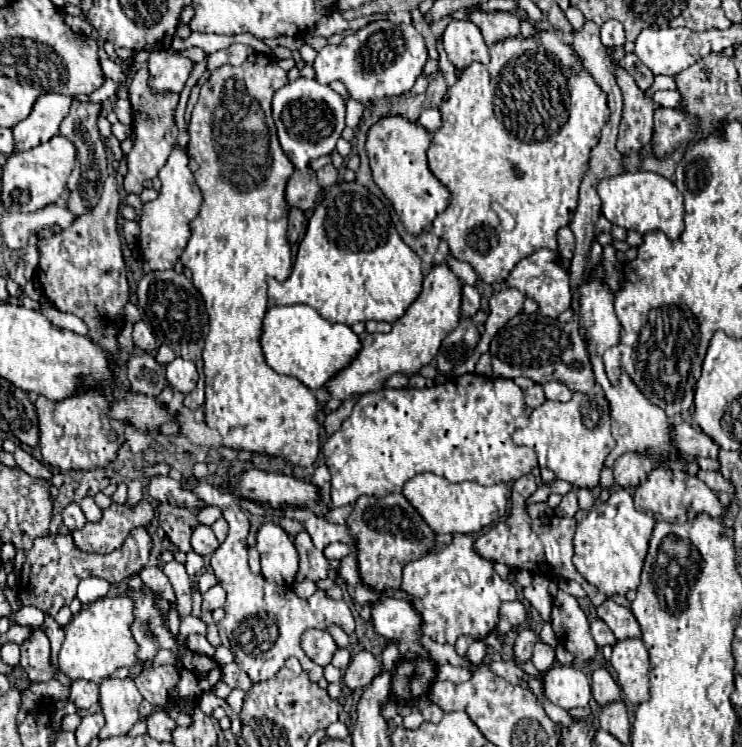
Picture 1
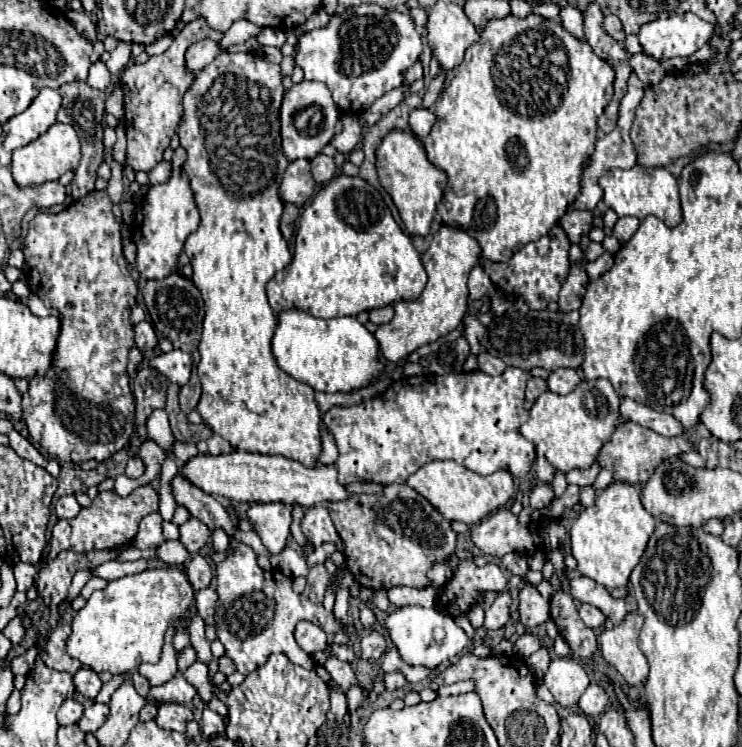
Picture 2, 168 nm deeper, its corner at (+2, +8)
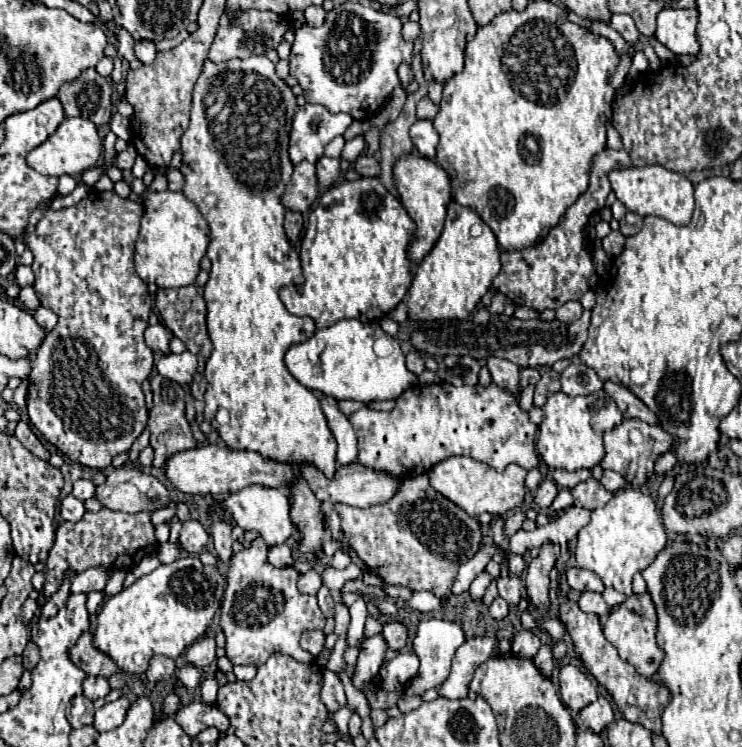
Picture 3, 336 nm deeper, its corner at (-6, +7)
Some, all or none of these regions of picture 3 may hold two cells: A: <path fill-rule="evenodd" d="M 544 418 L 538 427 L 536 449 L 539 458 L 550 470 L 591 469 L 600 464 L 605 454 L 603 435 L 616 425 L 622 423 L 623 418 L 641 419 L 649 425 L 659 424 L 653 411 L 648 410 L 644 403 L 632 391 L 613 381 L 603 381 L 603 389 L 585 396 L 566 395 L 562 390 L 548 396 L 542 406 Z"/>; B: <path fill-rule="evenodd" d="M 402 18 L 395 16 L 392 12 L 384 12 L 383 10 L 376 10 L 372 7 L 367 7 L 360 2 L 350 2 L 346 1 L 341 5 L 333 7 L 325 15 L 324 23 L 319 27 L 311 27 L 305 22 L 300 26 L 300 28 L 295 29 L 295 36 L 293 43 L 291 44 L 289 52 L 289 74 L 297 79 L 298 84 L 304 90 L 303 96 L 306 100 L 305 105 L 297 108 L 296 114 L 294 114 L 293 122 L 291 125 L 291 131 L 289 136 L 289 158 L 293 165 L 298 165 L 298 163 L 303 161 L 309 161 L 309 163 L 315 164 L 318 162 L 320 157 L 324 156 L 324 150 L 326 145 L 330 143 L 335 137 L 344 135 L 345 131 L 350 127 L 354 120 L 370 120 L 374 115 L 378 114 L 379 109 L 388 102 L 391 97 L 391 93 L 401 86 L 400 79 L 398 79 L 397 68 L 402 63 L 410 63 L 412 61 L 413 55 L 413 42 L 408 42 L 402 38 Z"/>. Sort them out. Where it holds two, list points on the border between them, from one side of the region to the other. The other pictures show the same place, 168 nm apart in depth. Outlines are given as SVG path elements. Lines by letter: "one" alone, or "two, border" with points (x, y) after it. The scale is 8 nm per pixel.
A: two, border (602, 390), (612, 399), (623, 417)
B: two, border (306, 102), (323, 105), (334, 113), (344, 112), (354, 119)

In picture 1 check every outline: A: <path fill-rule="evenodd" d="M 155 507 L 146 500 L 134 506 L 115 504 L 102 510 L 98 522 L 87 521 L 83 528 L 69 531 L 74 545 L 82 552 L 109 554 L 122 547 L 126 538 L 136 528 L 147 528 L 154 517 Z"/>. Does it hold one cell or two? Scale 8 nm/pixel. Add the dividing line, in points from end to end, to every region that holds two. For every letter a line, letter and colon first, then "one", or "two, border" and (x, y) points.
A: one

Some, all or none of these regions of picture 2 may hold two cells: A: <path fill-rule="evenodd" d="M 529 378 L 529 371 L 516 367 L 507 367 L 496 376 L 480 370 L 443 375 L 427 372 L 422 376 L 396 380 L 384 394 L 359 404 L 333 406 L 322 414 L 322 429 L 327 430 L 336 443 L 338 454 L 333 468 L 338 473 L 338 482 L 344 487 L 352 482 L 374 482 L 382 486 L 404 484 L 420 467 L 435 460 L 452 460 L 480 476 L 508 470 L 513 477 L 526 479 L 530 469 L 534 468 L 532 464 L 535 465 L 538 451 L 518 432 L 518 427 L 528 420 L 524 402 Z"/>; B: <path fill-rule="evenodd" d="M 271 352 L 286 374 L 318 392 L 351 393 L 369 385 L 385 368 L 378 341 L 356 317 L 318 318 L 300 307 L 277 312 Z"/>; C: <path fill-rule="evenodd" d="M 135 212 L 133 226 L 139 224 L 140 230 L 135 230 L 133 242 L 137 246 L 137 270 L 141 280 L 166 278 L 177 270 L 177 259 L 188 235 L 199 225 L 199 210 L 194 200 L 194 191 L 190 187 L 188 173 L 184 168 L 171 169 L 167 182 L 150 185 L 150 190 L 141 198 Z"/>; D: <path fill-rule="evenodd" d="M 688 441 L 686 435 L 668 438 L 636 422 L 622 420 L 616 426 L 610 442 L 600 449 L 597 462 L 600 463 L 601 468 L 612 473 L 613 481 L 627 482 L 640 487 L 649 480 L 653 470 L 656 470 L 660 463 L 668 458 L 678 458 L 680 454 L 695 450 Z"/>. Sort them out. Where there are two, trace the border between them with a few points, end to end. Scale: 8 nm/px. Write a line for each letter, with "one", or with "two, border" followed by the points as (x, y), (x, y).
A: one
B: one
C: one
D: one

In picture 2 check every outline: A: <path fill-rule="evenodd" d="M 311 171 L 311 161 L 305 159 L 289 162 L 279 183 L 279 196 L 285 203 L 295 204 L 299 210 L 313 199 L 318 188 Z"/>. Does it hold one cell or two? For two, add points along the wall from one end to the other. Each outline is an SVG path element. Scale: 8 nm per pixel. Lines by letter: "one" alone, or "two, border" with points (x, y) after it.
A: one

